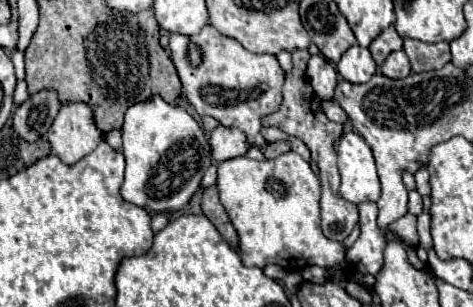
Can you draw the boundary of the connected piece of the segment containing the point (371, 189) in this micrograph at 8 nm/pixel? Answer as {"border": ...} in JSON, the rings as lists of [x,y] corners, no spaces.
{"border":[[[346,132],[338,140],[338,168],[342,176],[342,198],[362,204],[380,198],[380,180],[376,174],[376,162],[366,140],[356,132]]]}

